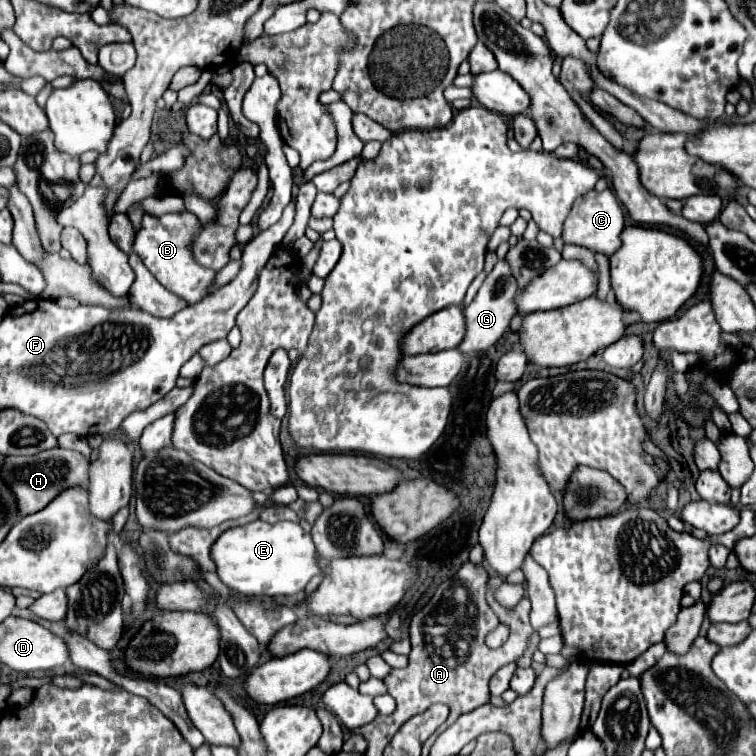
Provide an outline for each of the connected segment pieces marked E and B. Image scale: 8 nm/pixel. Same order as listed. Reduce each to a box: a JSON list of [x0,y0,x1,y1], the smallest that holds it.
[[211,519,321,597],[133,213,215,305]]

